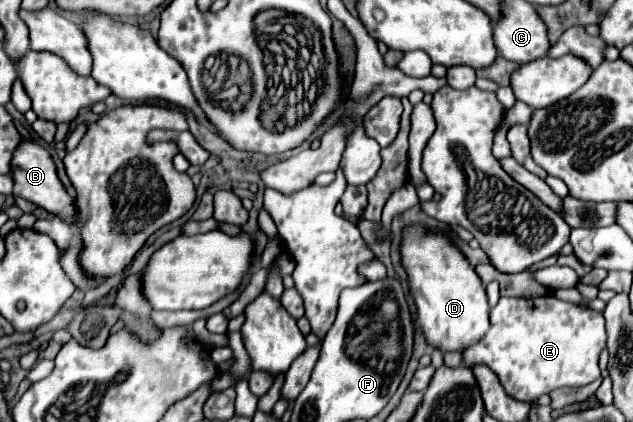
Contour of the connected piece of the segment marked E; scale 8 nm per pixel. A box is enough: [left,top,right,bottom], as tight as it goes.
[464,296,606,402]

